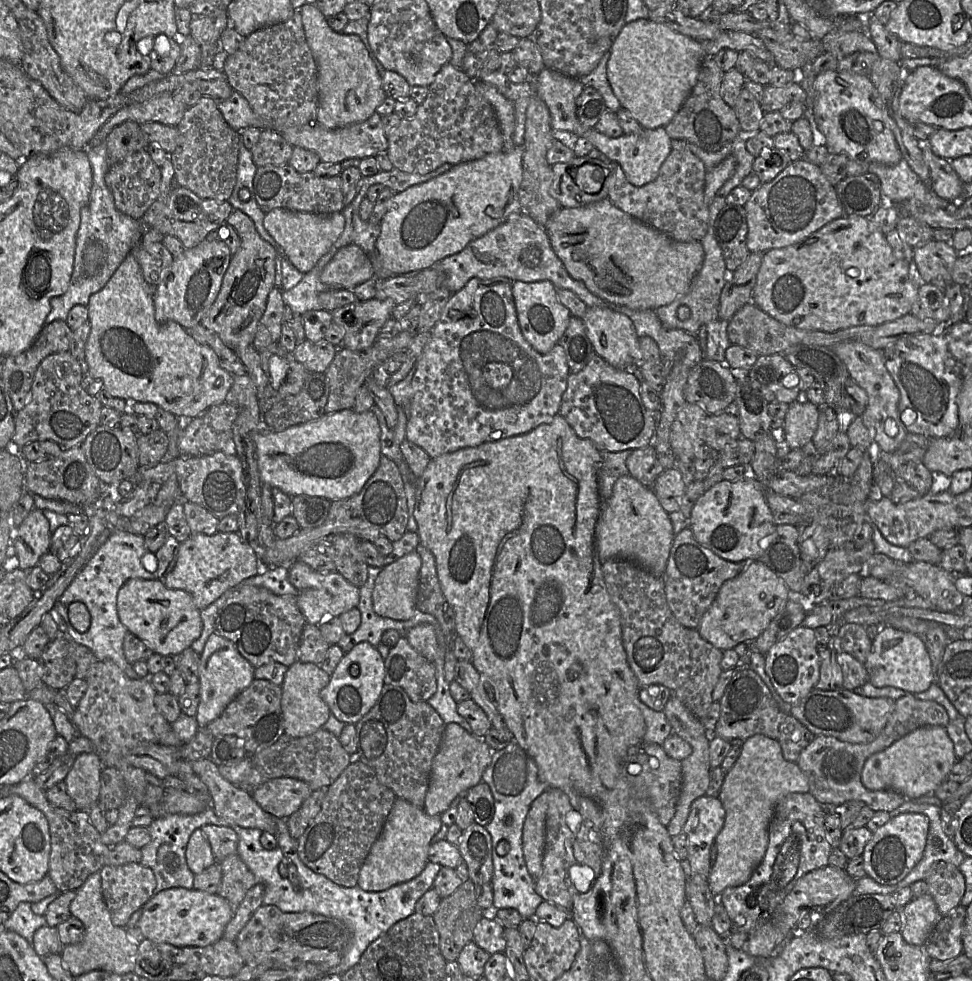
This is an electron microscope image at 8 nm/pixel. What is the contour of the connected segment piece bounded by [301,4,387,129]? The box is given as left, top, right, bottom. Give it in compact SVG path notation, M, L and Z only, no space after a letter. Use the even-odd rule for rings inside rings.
M315 4L301 7L306 41L317 65L317 124L337 129L369 119L386 99L382 76L358 35L333 31Z

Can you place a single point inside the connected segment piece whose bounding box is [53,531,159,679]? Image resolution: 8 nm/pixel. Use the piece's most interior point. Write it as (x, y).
(119, 559)

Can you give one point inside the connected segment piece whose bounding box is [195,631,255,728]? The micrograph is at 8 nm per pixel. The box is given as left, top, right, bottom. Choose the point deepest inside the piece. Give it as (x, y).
(224, 673)

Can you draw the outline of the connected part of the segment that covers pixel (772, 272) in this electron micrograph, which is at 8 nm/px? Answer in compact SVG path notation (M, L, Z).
M844 215L795 244L766 251L752 302L785 325L832 333L855 326L881 325L909 314L920 283L914 261L897 258L874 223L867 217Z

